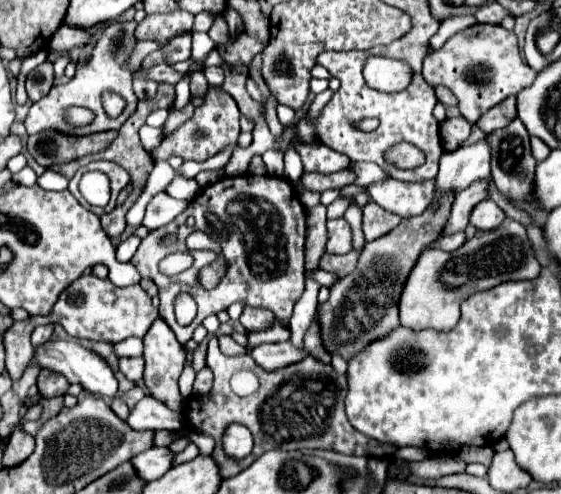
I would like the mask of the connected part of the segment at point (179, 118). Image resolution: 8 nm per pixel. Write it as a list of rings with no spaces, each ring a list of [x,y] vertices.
[[[190,100],[188,105],[185,106],[180,111],[174,111],[170,112],[170,116],[168,117],[163,130],[164,130],[164,136],[168,136],[168,134],[171,134],[174,132],[174,130],[178,129],[184,122],[189,120],[194,114],[194,106],[192,104],[192,101]]]

